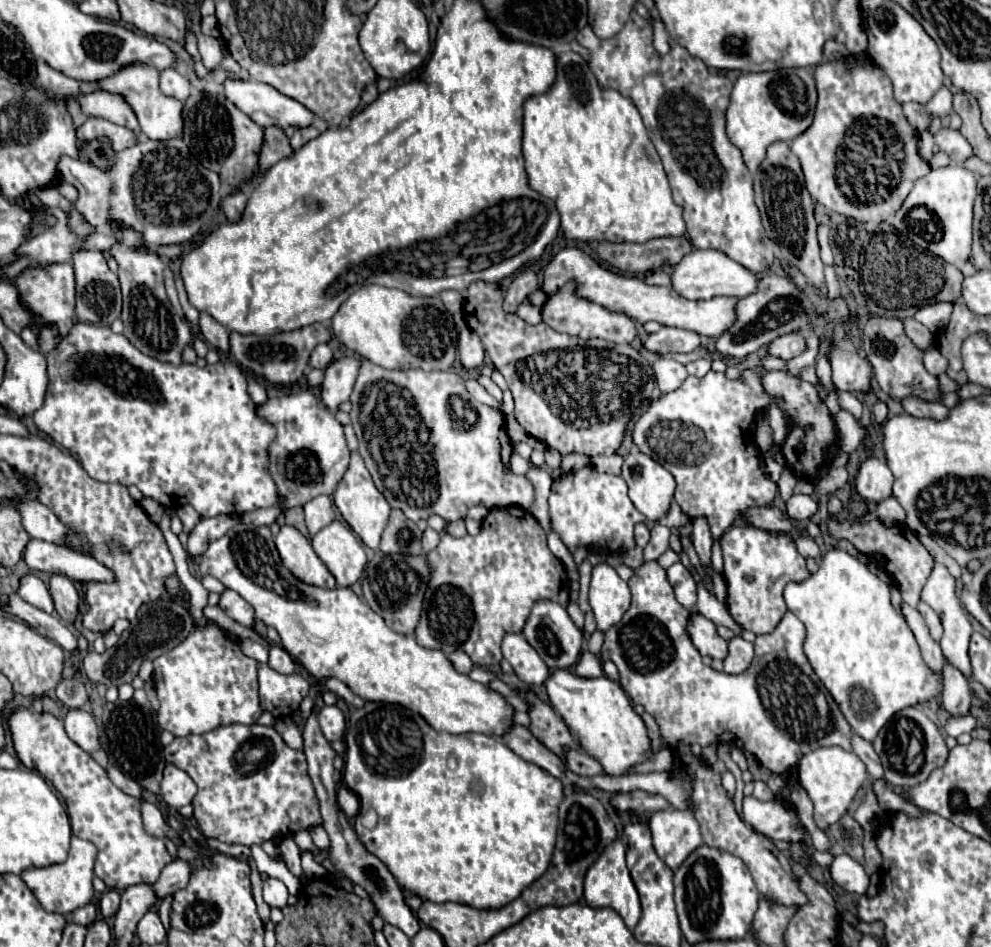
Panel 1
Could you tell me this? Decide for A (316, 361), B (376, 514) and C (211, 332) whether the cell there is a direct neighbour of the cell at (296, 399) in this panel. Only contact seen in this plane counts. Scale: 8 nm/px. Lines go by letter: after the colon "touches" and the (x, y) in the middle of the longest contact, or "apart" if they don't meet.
A: apart
B: touches (343, 475)
C: apart

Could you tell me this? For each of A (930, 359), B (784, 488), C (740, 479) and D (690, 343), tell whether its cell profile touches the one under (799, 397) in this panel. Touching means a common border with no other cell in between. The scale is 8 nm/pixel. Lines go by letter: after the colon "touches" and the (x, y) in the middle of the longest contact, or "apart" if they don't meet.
A: apart
B: touches (793, 471)
C: touches (765, 388)
D: apart

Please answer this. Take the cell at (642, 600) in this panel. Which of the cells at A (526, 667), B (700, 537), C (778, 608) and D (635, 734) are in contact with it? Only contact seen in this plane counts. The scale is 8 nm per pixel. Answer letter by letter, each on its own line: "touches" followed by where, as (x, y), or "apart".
A: apart
B: apart
C: touches (775, 627)
D: touches (626, 692)

